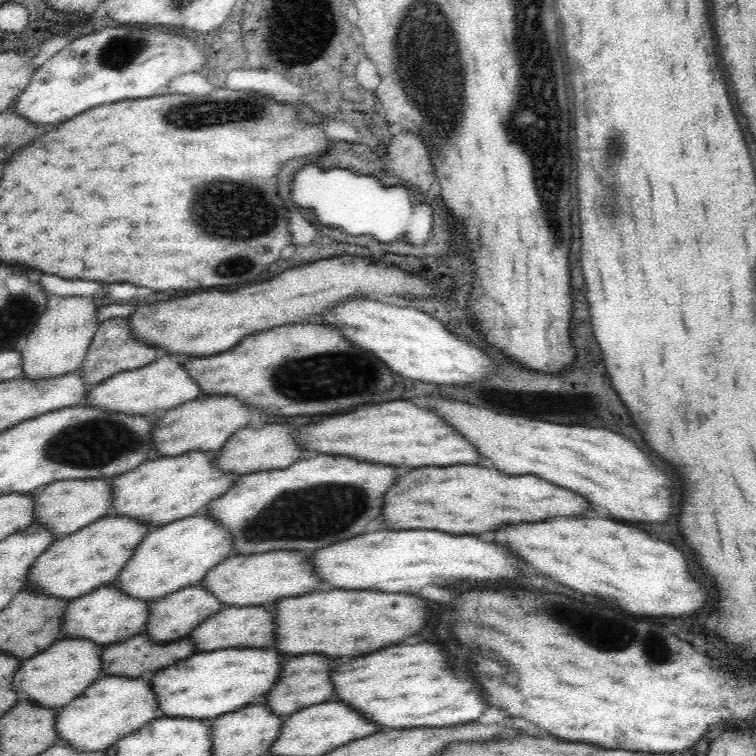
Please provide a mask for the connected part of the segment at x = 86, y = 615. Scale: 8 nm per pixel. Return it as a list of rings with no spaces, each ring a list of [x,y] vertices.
[[[102,585],[88,594],[70,600],[64,612],[60,634],[62,637],[92,639],[104,647],[121,643],[145,630],[148,618],[150,618],[150,604],[151,601],[132,597],[118,585]]]

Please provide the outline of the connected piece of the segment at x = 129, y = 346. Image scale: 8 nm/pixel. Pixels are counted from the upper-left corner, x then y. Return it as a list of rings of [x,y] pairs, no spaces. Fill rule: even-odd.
[[[111,317],[103,320],[92,338],[92,344],[82,362],[82,375],[86,385],[94,386],[111,378],[113,374],[139,369],[156,360],[160,349],[146,341],[136,337],[130,325],[130,319],[121,317]]]

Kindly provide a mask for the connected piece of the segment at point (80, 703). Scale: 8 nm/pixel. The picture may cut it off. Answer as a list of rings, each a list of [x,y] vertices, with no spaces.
[[[102,674],[78,698],[58,708],[56,729],[59,739],[72,743],[81,751],[106,751],[120,738],[163,716],[156,691],[152,689],[152,681],[147,675],[130,678]]]

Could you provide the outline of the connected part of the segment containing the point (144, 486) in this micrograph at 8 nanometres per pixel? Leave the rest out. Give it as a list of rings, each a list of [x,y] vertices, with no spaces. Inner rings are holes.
[[[192,450],[178,456],[155,456],[134,470],[110,478],[114,489],[111,510],[138,518],[152,527],[165,525],[204,511],[210,502],[224,496],[238,478],[238,473],[224,471],[216,465],[215,452]]]

